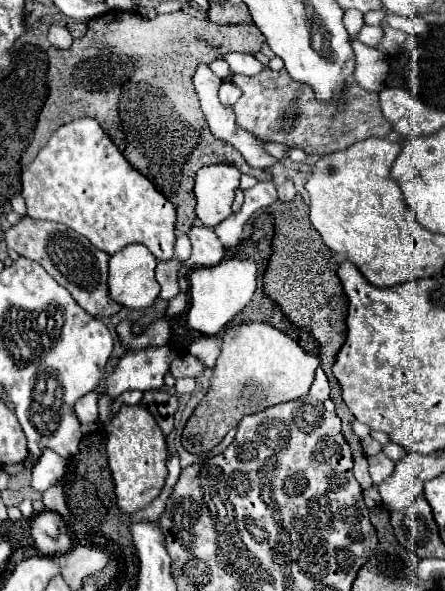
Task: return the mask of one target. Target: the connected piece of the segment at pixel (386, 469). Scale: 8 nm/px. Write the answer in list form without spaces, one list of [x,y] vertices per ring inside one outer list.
[[[384,453],[368,457],[368,465],[370,465],[370,475],[372,475],[374,485],[382,483],[394,471],[394,461],[388,459]]]

